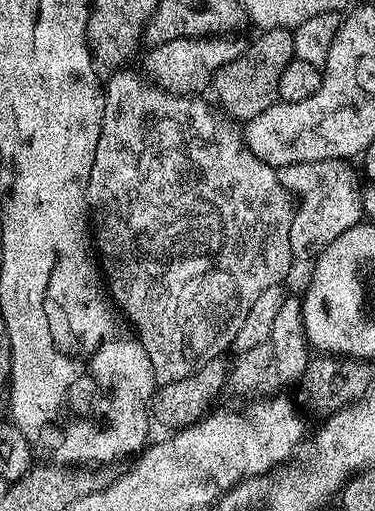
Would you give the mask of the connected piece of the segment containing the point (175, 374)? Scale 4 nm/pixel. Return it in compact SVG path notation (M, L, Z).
M116 71L111 74L112 78L107 78L106 92L104 95L104 114L102 115L102 131L98 135L98 147L94 151L94 163L90 167L90 179L88 180L88 211L90 214L90 229L94 234L94 249L98 254L98 264L102 270L103 276L106 278L107 288L110 290L110 296L118 306L119 312L130 322L131 328L137 337L140 338L142 347L146 351L146 355L150 355L150 367L154 367L154 375L160 385L170 383L174 379L182 379L186 375L190 375L198 367L202 367L210 359L219 357L229 352L232 341L238 335L238 331L242 328L242 323L246 323L246 315L250 312L250 306L258 299L258 295L262 295L262 291L266 291L266 287L274 287L275 285L287 282L288 272L294 266L294 258L290 251L290 223L296 214L294 208L293 194L288 192L286 187L282 187L282 183L278 183L278 175L273 166L266 164L262 159L258 159L258 155L254 155L254 151L250 151L250 147L244 142L243 136L239 132L236 133L224 121L219 121L212 114L212 109L203 100L200 95L181 95L178 93L168 93L165 89L157 87L155 84L140 85L141 74L124 73L128 71Z

